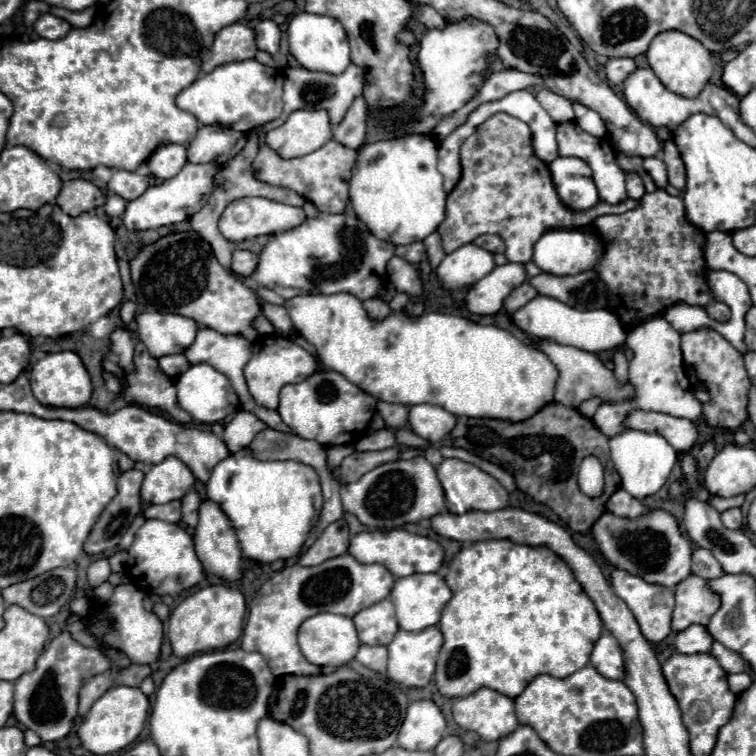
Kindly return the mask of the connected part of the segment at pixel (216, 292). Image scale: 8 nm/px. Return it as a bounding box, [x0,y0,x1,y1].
[130,231,262,341]

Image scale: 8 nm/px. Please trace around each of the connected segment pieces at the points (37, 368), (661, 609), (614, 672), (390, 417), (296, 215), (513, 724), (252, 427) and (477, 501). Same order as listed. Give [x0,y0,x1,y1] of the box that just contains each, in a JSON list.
[[30,351,92,407],[610,567,674,643],[590,631,624,679],[378,403,408,429],[218,197,306,241],[452,687,518,741],[222,411,268,453],[438,459,508,513]]

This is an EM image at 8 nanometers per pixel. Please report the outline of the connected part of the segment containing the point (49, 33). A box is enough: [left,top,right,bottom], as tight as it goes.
[34,13,72,39]

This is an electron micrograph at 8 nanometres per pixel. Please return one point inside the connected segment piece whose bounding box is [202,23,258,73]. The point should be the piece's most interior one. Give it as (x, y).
(236, 42)

